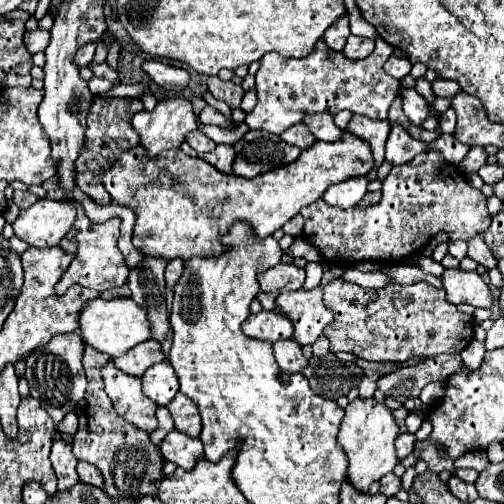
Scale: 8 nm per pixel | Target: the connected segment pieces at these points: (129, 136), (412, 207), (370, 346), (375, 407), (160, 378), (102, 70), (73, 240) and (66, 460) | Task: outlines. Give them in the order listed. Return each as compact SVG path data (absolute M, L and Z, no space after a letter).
M94 97L94 101L92 101L92 109L88 113L88 129L84 133L84 147L76 159L76 165L74 165L76 167L74 183L76 183L76 187L80 187L86 195L90 195L98 203L110 203L110 195L102 185L104 173L120 157L120 153L138 145L138 133L132 127L132 117L142 109L144 109L144 105L140 99L100 99L100 97Z
M426 149L410 163L392 167L382 181L382 199L372 207L338 209L324 203L324 199L304 207L304 239L316 245L328 263L334 265L354 265L364 259L398 263L422 253L440 231L451 241L470 241L490 227L490 215L497 214L500 209L502 201L498 197L488 197L486 207L486 195L474 189L458 167L448 165L438 149Z
M334 279L326 285L324 303L334 311L334 321L324 329L324 337L330 341L330 351L346 351L366 361L376 363L406 363L414 357L434 357L438 353L460 353L470 341L474 333L472 317L460 313L456 305L446 301L444 289L436 289L428 283L414 283L414 285L398 285L390 283L386 289L364 289L354 283L346 283Z
M356 397L354 401L350 401L340 425L338 443L348 455L348 463L350 463L348 479L358 491L368 491L368 487L374 481L378 481L380 477L384 477L396 467L398 457L396 457L394 441L398 435L400 435L400 427L392 415L392 409L388 409L384 401L376 401L374 397L370 399Z
M168 361L156 363L142 375L144 395L158 405L168 405L178 393L178 377Z
M106 61L100 63L100 64L91 63L90 68L91 68L94 76L96 76L96 77L104 78L111 82L115 82L118 78L117 71L110 68L107 65Z
M78 205L76 223L68 231L68 235L60 241L60 247L74 253L74 259L72 259L68 271L64 273L64 277L56 283L58 295L64 295L68 291L68 287L72 287L72 285L82 285L82 287L88 287L94 291L104 291L104 289L122 287L128 281L130 269L118 249L118 237L120 237L118 227L120 227L119 218L112 218L102 225L94 225L92 221L88 221L88 217L82 213L82 207Z
M58 437L52 445L52 451L50 451L50 461L52 461L52 467L56 471L56 477L58 477L58 489L64 491L64 489L70 489L72 485L78 483L78 477L76 477L76 463L78 459L74 457L72 453L72 445Z

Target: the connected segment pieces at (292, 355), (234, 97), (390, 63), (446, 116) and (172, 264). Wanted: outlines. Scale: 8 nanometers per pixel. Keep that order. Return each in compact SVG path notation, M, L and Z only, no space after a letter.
M292 339L276 341L274 343L274 355L276 355L276 361L278 361L280 369L286 371L286 373L302 371L304 365L308 365L308 359L302 355L300 345Z
M208 77L208 91L216 97L226 101L230 107L240 107L240 101L244 97L244 89L232 81L222 81L220 77Z
M396 55L388 57L388 61L384 63L384 71L396 79L404 79L410 73L410 69L412 69L410 61L404 57L396 57Z
M448 109L446 113L442 113L442 119L440 119L440 133L454 133L454 127L456 127L456 113L452 109Z
M172 259L166 265L166 283L172 289L176 285L176 281L180 279L180 273L184 271L184 261L182 259Z

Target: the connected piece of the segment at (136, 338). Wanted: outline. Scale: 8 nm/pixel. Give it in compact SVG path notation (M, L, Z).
M130 297L120 299L92 299L80 313L80 329L84 343L92 345L94 349L100 349L102 353L108 353L112 359L124 355L132 347L136 347L142 341L150 339L150 321L146 317L146 311L136 305Z

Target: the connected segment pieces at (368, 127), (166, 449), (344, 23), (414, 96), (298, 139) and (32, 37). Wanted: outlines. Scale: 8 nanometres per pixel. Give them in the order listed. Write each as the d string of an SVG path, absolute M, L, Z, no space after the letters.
M352 115L348 123L350 133L370 143L376 167L380 167L384 161L384 143L388 139L388 129L390 129L388 121L372 121L370 117L364 115Z
M174 429L160 443L160 451L166 461L172 461L182 469L192 469L202 457L202 441Z
M346 15L346 17L342 17L336 25L332 25L332 27L326 31L324 43L326 43L328 49L334 51L334 53L336 53L336 51L342 51L346 39L348 39L348 35L350 35L350 27L348 27L348 15Z
M400 87L400 97L402 97L402 105L404 105L404 113L408 115L408 119L414 123L414 125L420 125L428 115L430 115L430 109L428 109L428 103L422 95L416 93L416 89L406 89L406 87Z
M296 123L296 125L288 127L280 137L288 145L294 145L294 147L300 147L300 149L308 149L316 141L314 135L310 133L310 129L304 123Z
M34 29L24 35L24 45L28 47L30 53L44 51L48 47L48 41L50 41L50 33L44 29Z

